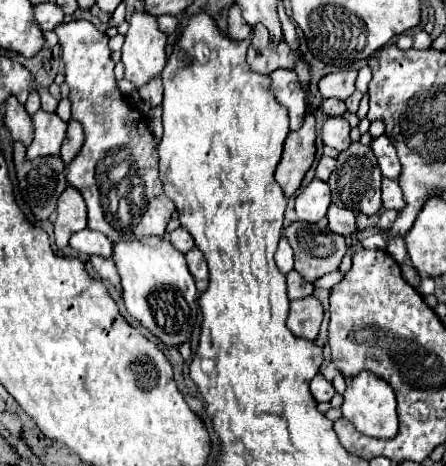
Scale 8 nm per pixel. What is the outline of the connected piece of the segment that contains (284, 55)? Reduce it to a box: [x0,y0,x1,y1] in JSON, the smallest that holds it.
[248,25,310,89]

